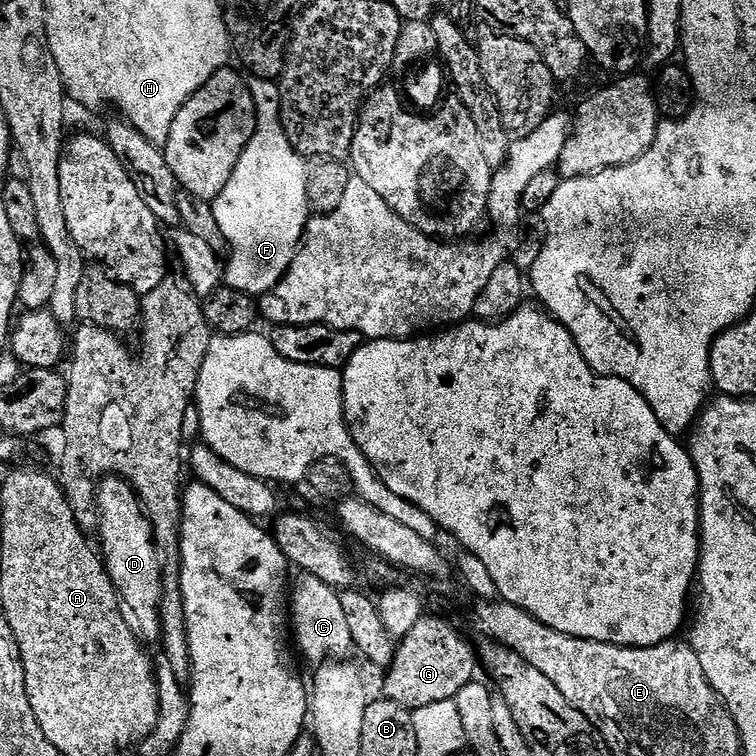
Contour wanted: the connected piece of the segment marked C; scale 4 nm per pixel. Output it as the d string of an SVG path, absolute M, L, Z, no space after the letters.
M307 574L300 576L301 580L290 588L290 624L294 629L294 640L300 643L300 648L315 662L324 662L329 658L347 657L347 652L353 651L350 622L346 618L346 610L342 610L340 592L321 578Z

